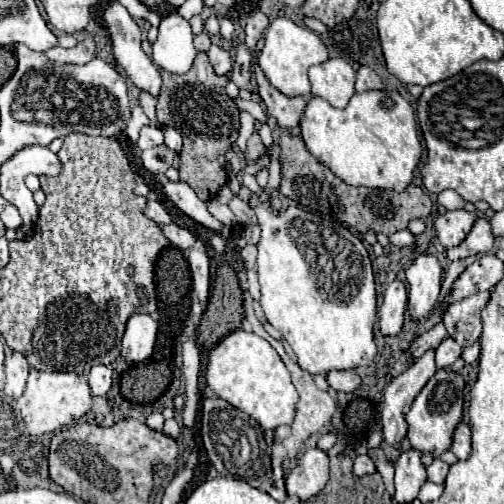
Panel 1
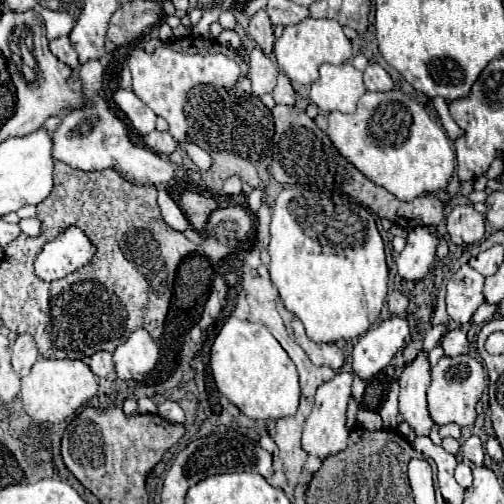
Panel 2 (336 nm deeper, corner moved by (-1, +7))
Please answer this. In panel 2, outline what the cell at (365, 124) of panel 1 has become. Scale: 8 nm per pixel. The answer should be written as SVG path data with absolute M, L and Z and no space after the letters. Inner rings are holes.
M367 91L351 115L333 111L329 113L327 135L337 151L353 163L367 179L385 187L401 201L411 201L423 193L445 189L457 167L455 151L447 133L437 125L429 113L403 91L389 93ZM375 115L375 129L369 121Z

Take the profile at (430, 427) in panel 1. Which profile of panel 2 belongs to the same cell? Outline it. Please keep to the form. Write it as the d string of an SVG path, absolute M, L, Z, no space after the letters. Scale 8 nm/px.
M469 355L457 357L441 357L439 363L431 371L431 385L427 389L427 403L431 419L439 425L457 423L459 427L471 427L475 423L475 405L485 389L485 371L483 365Z

